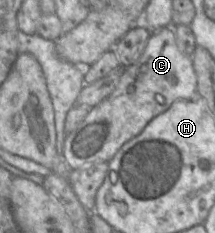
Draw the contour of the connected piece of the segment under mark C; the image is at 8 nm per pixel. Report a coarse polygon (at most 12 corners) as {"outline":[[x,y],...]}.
{"outline":[[173,27],[152,32],[113,93],[66,135],[74,170],[109,162],[196,96]]}

